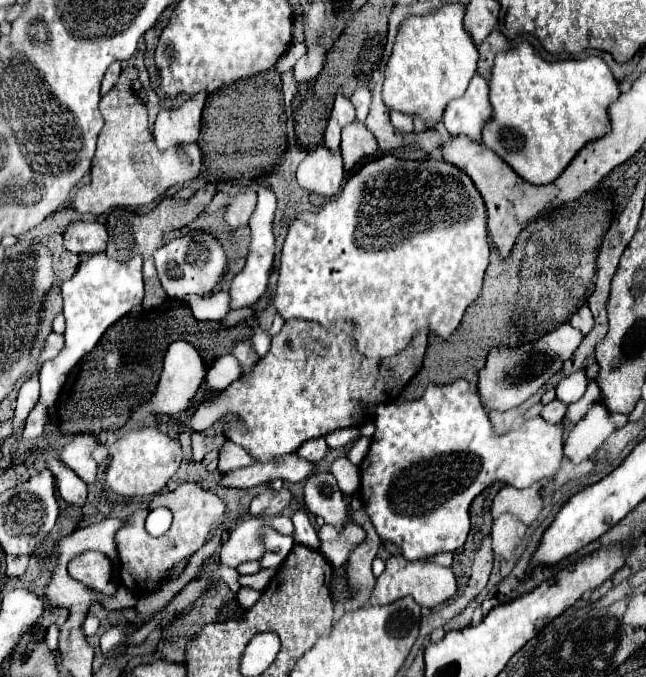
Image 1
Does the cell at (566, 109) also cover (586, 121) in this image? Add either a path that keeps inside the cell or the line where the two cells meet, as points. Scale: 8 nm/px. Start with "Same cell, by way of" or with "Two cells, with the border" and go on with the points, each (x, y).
Same cell, by way of (576, 115)

